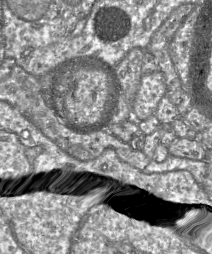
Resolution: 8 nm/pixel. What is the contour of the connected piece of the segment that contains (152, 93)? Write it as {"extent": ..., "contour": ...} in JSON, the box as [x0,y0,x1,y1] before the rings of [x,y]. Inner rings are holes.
{"extent":[131,71,167,121],"contour":[[[161,71],[143,74],[138,90],[131,102],[131,117],[134,121],[142,121],[153,114],[160,98],[167,94],[164,77]]]}

